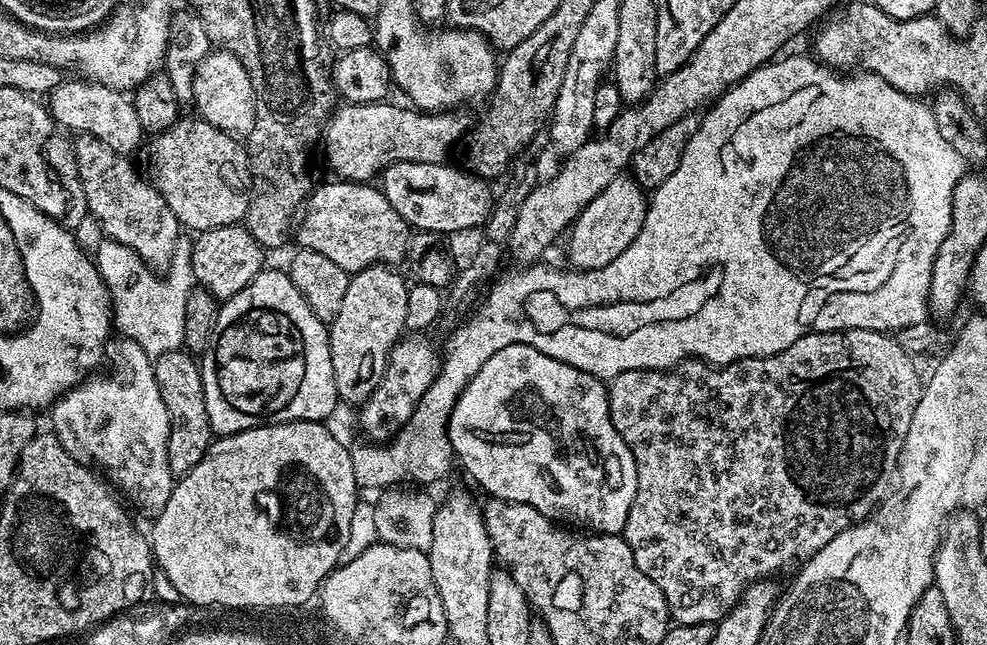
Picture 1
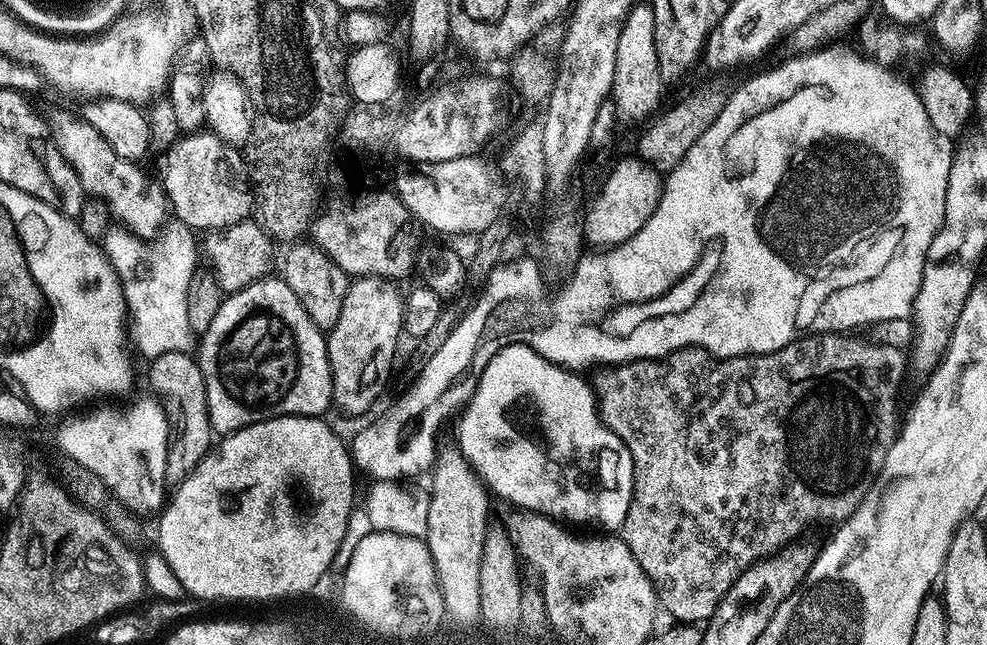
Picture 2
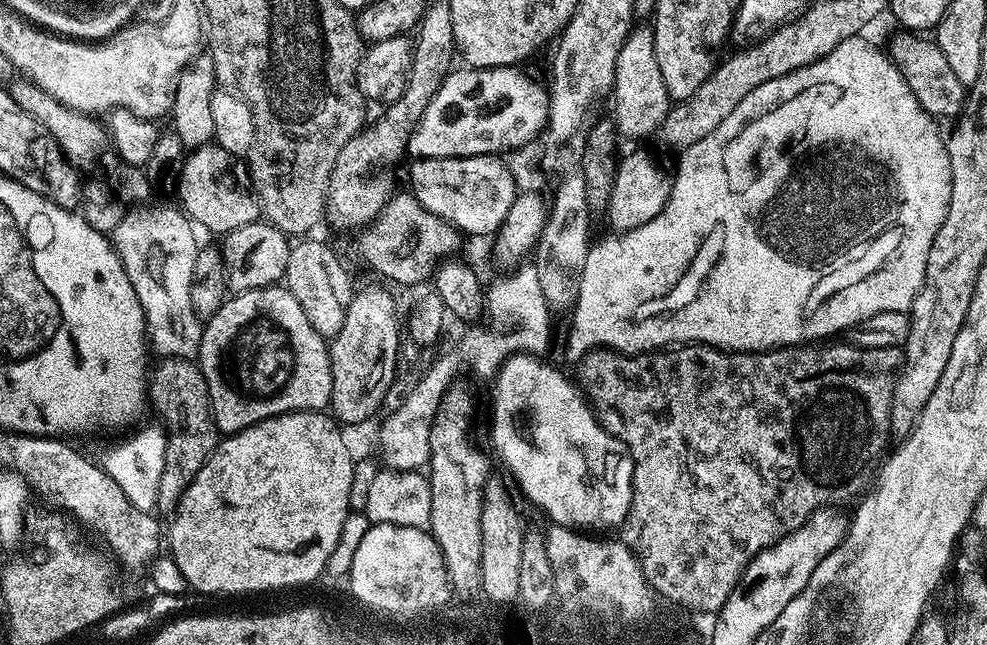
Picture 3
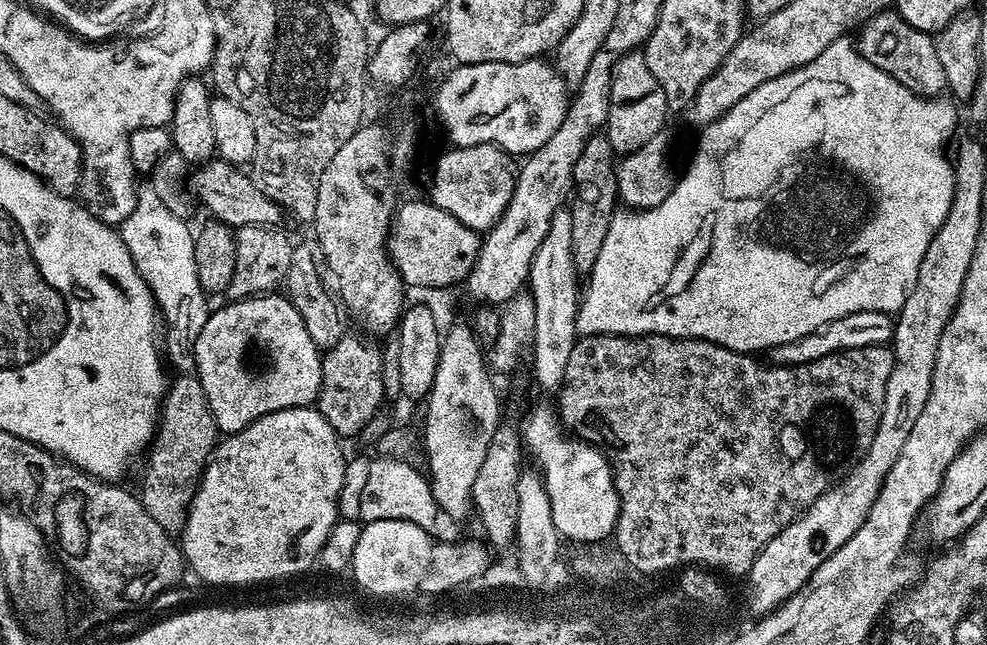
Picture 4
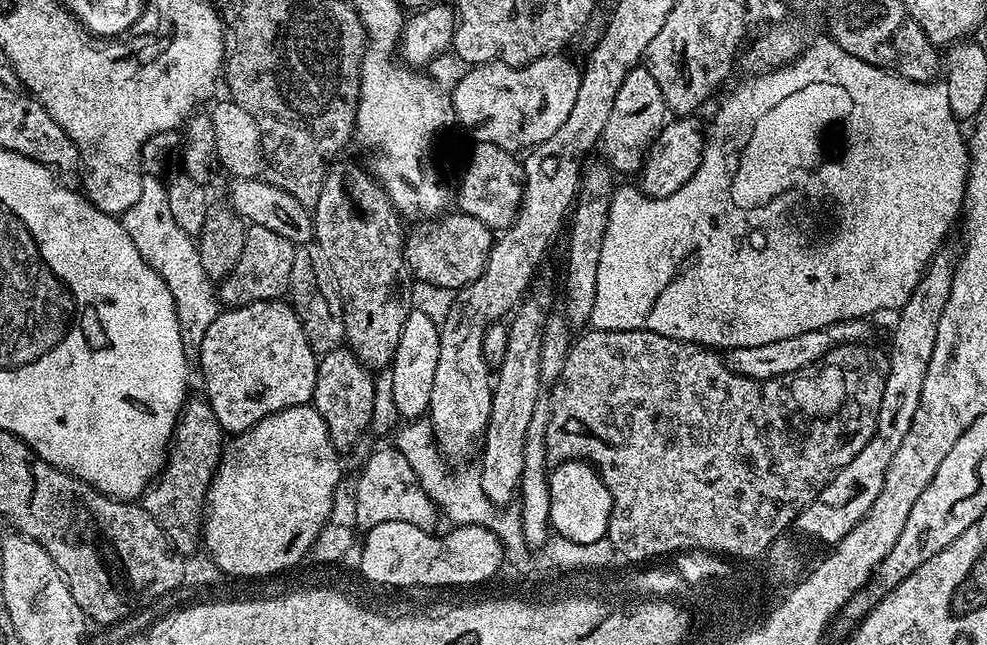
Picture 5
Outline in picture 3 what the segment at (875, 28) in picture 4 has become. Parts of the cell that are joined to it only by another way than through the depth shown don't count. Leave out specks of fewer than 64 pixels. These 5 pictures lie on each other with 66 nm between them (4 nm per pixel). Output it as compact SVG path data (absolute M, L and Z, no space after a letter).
M912 30L897 31L897 36L889 42L886 47L887 55L890 57L897 70L902 74L902 78L906 82L906 86L910 86L910 90L914 94L914 98L918 98L918 102L931 116L943 118L943 116L956 116L963 110L964 92L966 96L966 86L962 82L958 82L958 78L954 75L950 62L946 62L946 54L942 54L942 50L936 45L935 39L926 37L924 34L917 34Z

